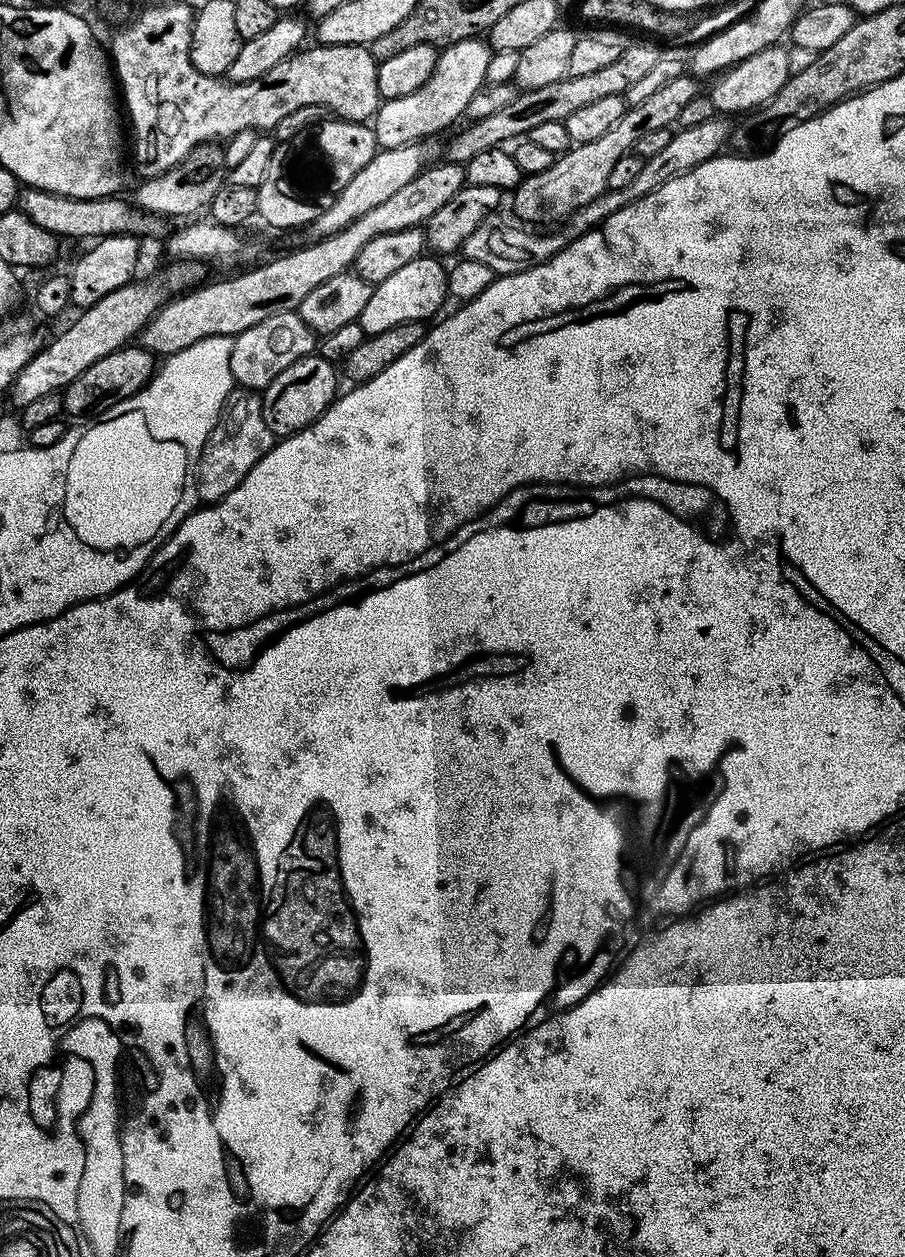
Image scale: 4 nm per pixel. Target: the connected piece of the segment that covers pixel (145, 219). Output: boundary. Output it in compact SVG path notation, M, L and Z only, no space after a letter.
M25 187L18 196L18 208L35 222L42 230L50 230L50 234L72 240L88 240L106 236L144 236L167 237L170 232L169 221L163 216L155 216L136 207L135 203L128 204L119 195L103 196L102 198L66 198L62 194L47 192L41 188Z

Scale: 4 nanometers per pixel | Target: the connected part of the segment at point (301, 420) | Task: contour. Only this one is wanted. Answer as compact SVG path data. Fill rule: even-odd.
M319 354L303 356L298 358L298 362L286 366L286 370L282 370L282 374L278 374L278 378L263 389L260 396L262 418L266 418L266 426L270 426L273 437L293 436L295 432L309 428L332 405L338 395L338 372L332 368L335 368L333 361L325 360Z

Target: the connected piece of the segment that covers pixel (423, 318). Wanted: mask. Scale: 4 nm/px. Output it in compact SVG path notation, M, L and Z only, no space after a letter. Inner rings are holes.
M425 254L414 258L391 276L386 282L375 285L370 294L370 302L366 302L360 315L359 323L365 337L382 334L394 326L402 326L406 322L428 322L432 315L443 306L444 300L449 299L448 294L448 268L440 265L437 257ZM429 319L429 320L428 320Z

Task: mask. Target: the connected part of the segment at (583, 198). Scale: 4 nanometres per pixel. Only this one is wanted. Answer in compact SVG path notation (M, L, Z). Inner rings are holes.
M681 74L675 76L672 80L667 80L662 86L658 86L658 90L654 90L654 94L650 94L650 98L625 107L622 118L618 118L618 122L614 122L614 126L610 126L610 130L606 130L606 134L602 134L602 138L594 138L594 142L577 144L569 148L568 151L559 153L553 164L546 170L542 170L542 174L524 176L511 193L511 196L513 195L513 209L511 208L511 211L517 221L523 222L528 226L540 226L536 224L560 226L571 220L575 212L582 210L582 206L594 202L594 198L598 198L603 192L608 191L608 179L613 166L618 162L618 158L629 155L635 149L638 138L651 134L653 130L672 128L675 125L678 113L686 107L686 102L690 102L690 98L698 95L698 88L696 88L695 83L697 84L697 81L688 74Z

